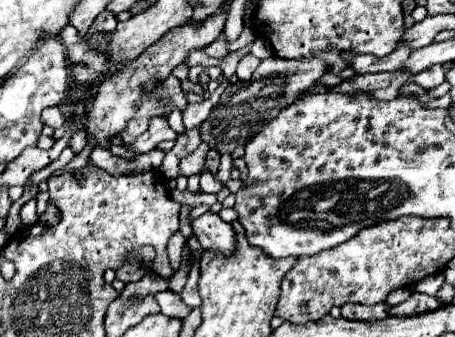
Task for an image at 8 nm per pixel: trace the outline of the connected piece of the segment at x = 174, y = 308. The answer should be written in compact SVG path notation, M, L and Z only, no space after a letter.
M170 290L158 294L158 304L160 304L160 312L166 316L172 316L172 318L186 318L192 312L192 308L188 308L182 302L180 294L170 292Z

